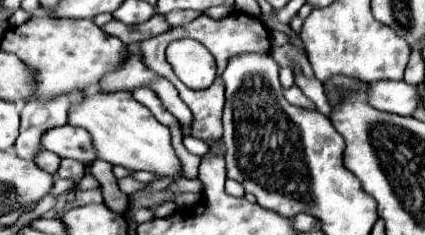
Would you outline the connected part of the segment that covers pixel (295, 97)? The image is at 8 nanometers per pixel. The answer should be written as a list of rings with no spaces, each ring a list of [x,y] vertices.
[[[292,85],[290,89],[284,89],[284,97],[286,97],[292,105],[298,105],[298,107],[304,107],[304,109],[314,109],[314,105],[302,95],[302,91],[300,91],[296,85]]]

